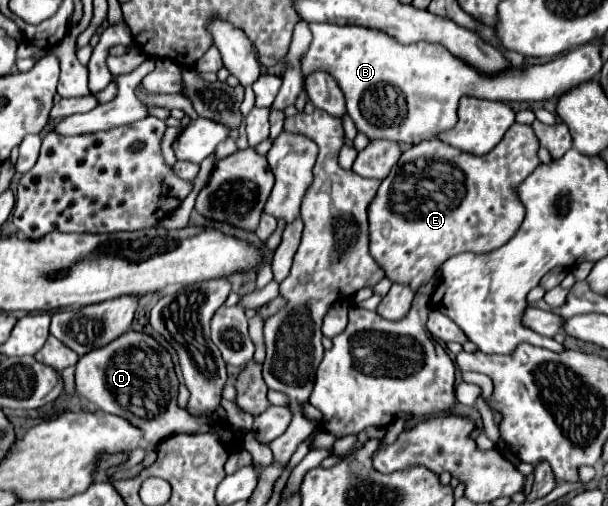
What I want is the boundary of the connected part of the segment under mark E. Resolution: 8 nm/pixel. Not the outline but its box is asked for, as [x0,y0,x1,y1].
[368,123,540,291]

